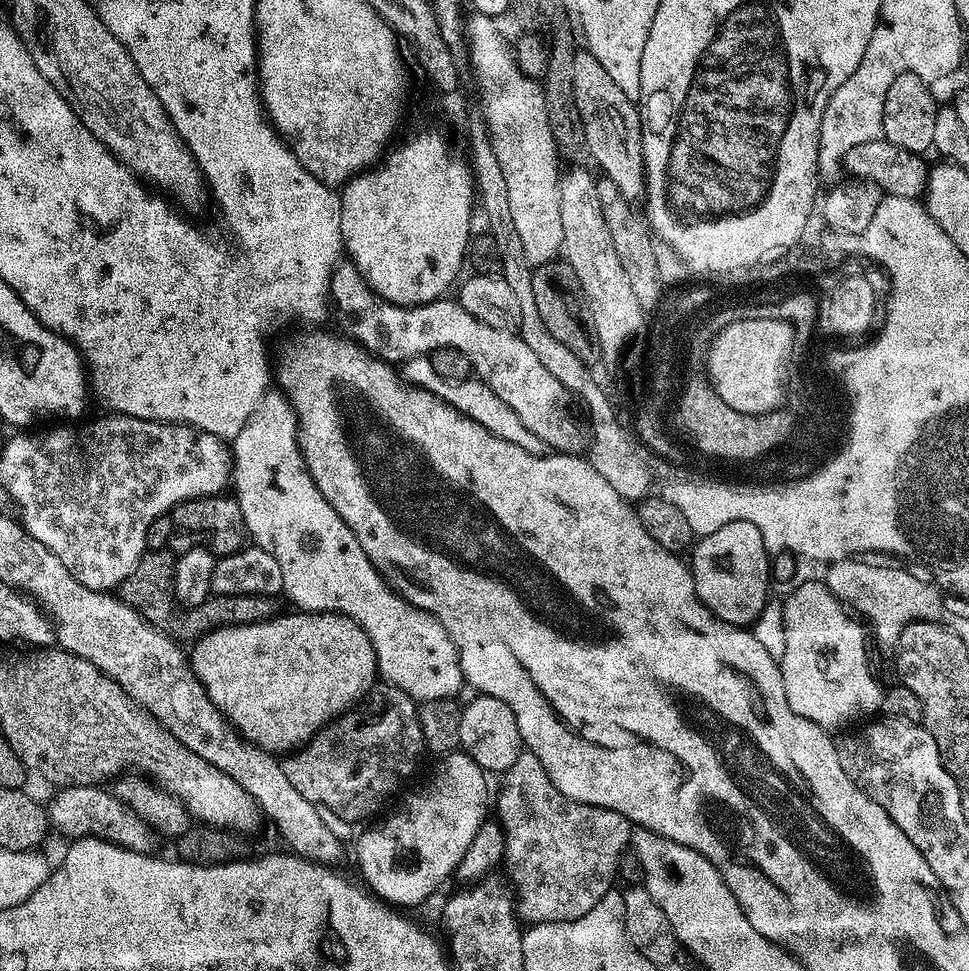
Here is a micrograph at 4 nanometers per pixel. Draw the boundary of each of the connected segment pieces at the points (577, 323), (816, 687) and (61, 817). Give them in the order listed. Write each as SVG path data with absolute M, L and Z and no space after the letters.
M563 258L548 260L545 264L535 265L532 273L532 285L534 286L534 302L538 305L538 315L542 318L546 330L566 346L578 359L592 362L598 356L596 342L596 327L590 314L590 306L584 297L582 286L578 282L578 274L568 261Z
M806 582L785 596L786 654L779 656L778 663L790 710L825 730L875 717L881 711L884 692L868 669L861 621L851 620L849 609L822 582Z
M73 784L59 789L60 792L52 800L52 805L47 805L46 811L51 827L56 828L67 838L82 836L97 836L100 840L109 840L126 850L134 850L143 856L159 853L162 836L160 832L142 819L135 812L118 799L107 787L95 784Z

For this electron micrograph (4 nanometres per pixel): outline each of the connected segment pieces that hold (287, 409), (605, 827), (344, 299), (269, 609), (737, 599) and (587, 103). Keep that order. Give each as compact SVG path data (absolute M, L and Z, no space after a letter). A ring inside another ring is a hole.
M280 390L269 391L248 419L248 425L230 444L230 480L240 501L242 518L247 535L255 547L272 552L282 566L283 595L293 600L297 609L305 612L340 612L358 622L370 638L376 655L379 675L410 694L417 702L452 698L466 681L462 674L460 655L442 622L426 610L405 600L366 558L366 550L358 546L354 530L340 520L340 515L330 506L315 482L298 439L296 411L291 399Z
M521 751L518 762L503 773L505 788L500 797L495 797L494 806L500 810L498 818L504 825L506 838L506 864L512 867L516 879L515 893L518 895L518 910L529 925L546 922L566 922L582 918L589 910L594 910L598 901L613 891L612 879L617 879L620 871L620 858L629 851L634 825L625 816L614 810L574 802L550 782L550 774L530 751Z
M347 258L341 259L332 267L332 279L336 282L336 297L330 300L330 304L336 308L336 320L341 328L339 331L373 358L386 364L400 366L405 360L412 360L416 356L428 356L439 348L462 350L462 354L470 358L473 373L483 380L486 386L490 386L490 390L494 390L494 394L498 394L498 398L502 398L502 402L506 402L506 406L510 406L510 410L514 410L518 418L522 418L522 426L526 426L530 434L538 434L538 438L542 438L549 449L558 452L570 452L581 445L584 436L576 436L576 431L580 428L572 428L572 406L566 402L571 401L571 393L566 391L546 366L542 366L542 362L538 362L534 350L530 350L530 346L526 346L526 342L515 331L503 332L486 326L478 318L474 318L474 315L468 314L460 303L452 298L431 300L428 304L416 304L412 308L391 304L389 300L384 300L373 292L372 287L365 282L363 274Z
M145 551L144 556L134 566L134 570L121 582L118 595L125 600L144 620L171 636L177 642L195 642L208 632L219 628L230 628L239 624L257 624L277 615L277 601L270 596L217 596L213 595L206 606L178 606L174 576L176 574L177 553Z
M726 522L722 530L701 536L690 549L696 597L722 622L751 626L769 603L770 561L762 530L754 522Z
M587 50L579 51L574 58L574 102L576 103L576 109L580 115L580 130L582 133L582 144L588 152L592 155L592 160L601 169L599 170L603 175L610 178L610 182L614 182L614 186L618 186L618 190L622 190L622 194L631 202L638 201L640 196L643 197L646 192L646 177L644 175L644 155L642 154L642 130L640 129L640 110L634 103L633 97L622 94L622 90L615 82L610 79L610 74L606 74L606 69L602 67L602 62L598 62L598 58L594 58L591 52Z

